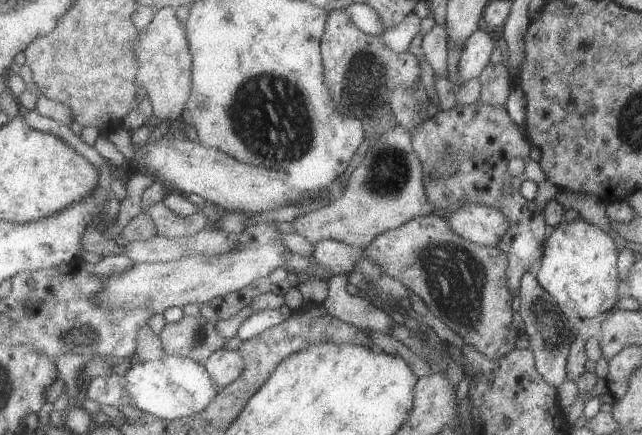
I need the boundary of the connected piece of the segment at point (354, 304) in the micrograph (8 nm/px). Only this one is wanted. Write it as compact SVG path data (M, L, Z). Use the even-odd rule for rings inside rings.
M347 275L332 276L329 295L323 302L324 309L339 320L355 325L358 329L369 328L383 334L392 335L391 316L376 308L367 299L352 296L345 290Z

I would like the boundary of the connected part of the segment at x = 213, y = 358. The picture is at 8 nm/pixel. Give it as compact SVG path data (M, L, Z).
M223 348L215 351L205 362L208 373L221 387L239 378L246 369L246 360L240 351Z

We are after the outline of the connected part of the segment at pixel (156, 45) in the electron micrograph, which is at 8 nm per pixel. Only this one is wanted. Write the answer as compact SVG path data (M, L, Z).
M163 7L154 15L146 32L140 33L136 47L138 64L138 85L144 87L147 97L153 101L155 116L174 121L181 118L188 103L193 84L193 55L190 51L185 25L181 26L177 18L177 10Z

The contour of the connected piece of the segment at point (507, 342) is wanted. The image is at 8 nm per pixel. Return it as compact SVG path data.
M426 215L414 218L407 224L379 235L370 247L364 249L364 256L382 266L385 274L401 281L414 294L421 297L431 310L431 315L444 322L453 332L461 337L467 345L474 346L481 354L491 360L503 359L517 348L517 340L521 332L513 326L513 292L508 277L508 254L499 247L480 245L459 233L450 225L445 217Z

